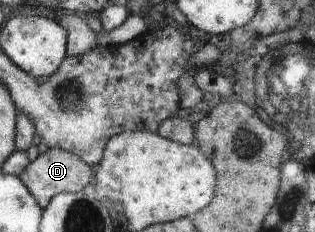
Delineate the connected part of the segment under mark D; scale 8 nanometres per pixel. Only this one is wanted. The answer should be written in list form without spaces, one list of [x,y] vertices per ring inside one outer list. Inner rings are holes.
[[[49,149],[32,162],[21,178],[29,190],[32,191],[32,194],[39,200],[40,206],[45,210],[52,205],[53,198],[59,194],[65,192],[81,193],[89,184],[94,184],[96,174],[96,169],[89,166],[79,155],[62,149]]]

